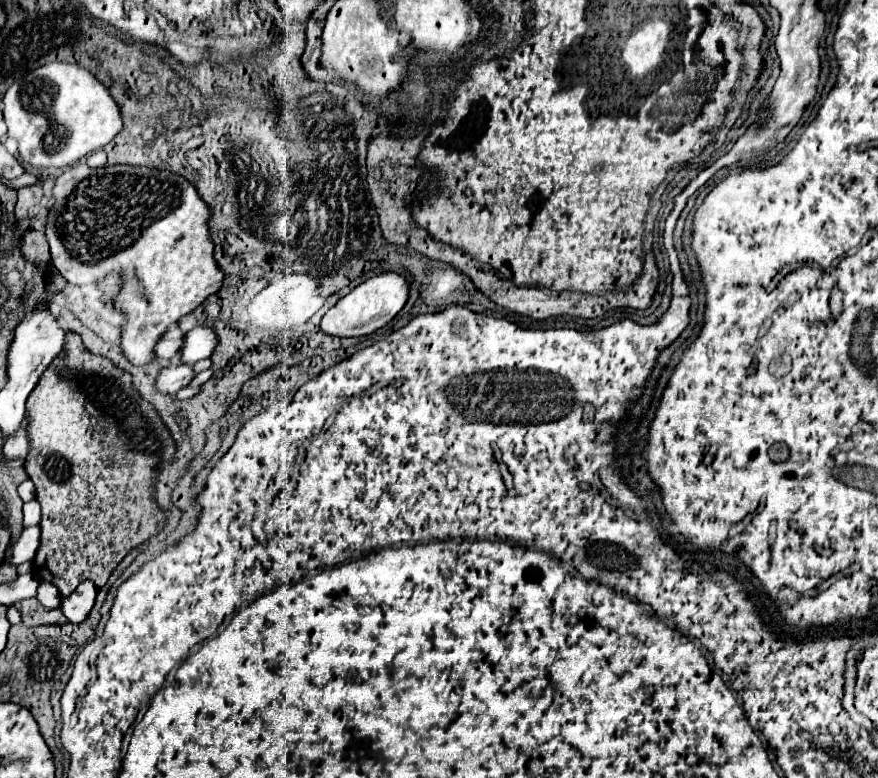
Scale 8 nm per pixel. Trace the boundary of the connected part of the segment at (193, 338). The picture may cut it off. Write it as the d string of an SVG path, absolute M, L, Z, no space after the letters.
M198 326L186 334L184 346L180 350L182 352L180 360L184 364L194 364L198 360L210 358L214 348L216 348L216 332L208 326Z

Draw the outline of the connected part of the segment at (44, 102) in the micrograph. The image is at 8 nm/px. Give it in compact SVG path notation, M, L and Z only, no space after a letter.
M52 62L14 82L4 94L8 136L18 140L24 164L36 168L64 168L82 156L104 148L120 130L122 114L104 84L86 68Z

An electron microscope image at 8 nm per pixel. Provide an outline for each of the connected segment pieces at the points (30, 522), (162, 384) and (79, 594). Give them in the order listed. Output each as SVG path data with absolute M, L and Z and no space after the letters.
M36 500L24 502L22 514L24 514L24 526L38 526L40 524L40 506Z
M170 366L170 368L164 368L160 372L160 376L156 378L156 388L160 392L168 392L168 394L176 394L178 390L186 388L192 380L194 380L196 372L192 366Z
M86 580L66 600L62 600L62 612L72 624L80 624L88 618L94 602L96 602L96 586Z

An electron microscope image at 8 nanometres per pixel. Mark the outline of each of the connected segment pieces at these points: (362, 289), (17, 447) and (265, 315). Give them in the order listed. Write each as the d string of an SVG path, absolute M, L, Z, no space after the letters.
M384 272L368 278L322 316L322 330L332 336L368 336L386 326L404 308L408 294L410 284L398 272Z
M24 416L20 430L16 430L16 434L10 438L10 442L4 442L4 456L8 460L12 458L26 458L30 450L30 442L28 442L28 416Z
M304 272L286 274L284 278L272 282L268 288L264 288L260 294L256 294L252 304L248 306L248 312L254 320L254 324L262 326L262 328L286 330L292 326L300 326L314 312L318 312L322 308L322 304L326 302L326 298L320 294L318 288L320 288L320 282L316 278L312 278L310 274L304 274Z

